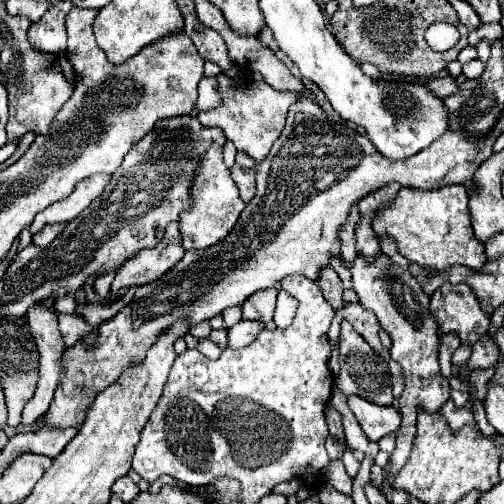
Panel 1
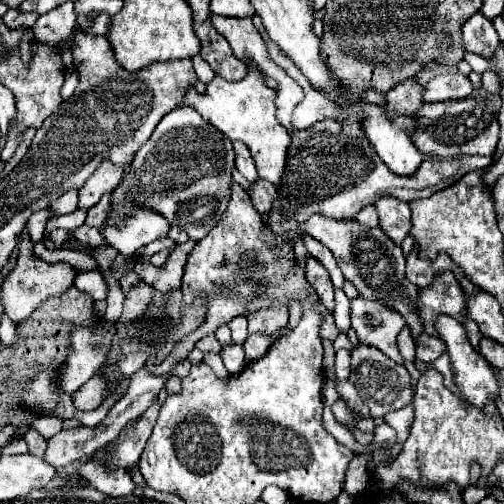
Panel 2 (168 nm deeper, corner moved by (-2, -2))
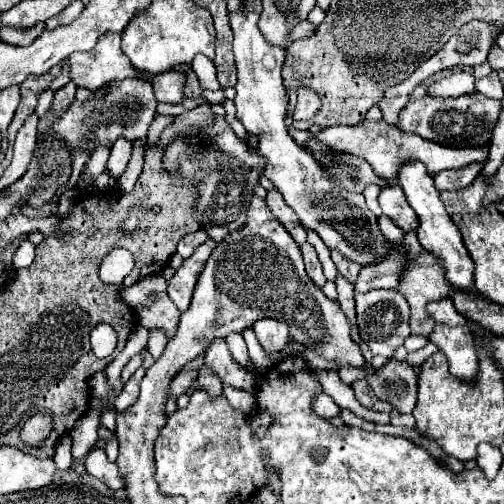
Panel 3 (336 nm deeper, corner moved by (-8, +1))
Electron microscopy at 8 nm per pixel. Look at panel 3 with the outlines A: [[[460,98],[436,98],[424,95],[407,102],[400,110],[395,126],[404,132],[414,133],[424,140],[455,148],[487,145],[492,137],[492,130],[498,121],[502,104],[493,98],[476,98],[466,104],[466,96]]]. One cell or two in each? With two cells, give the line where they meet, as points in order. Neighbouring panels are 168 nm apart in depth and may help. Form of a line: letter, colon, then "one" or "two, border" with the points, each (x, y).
A: one

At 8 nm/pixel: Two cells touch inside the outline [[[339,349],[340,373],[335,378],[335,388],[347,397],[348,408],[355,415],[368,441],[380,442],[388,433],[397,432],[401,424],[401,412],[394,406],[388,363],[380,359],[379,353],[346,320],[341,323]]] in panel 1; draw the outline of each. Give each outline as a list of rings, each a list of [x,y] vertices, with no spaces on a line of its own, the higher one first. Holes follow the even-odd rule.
[[[346,320],[341,323],[339,349],[340,373],[335,378],[335,388],[347,398],[354,395],[376,406],[393,406],[395,399],[392,396],[392,377],[388,363],[380,359],[379,353],[374,351],[366,339]]]
[[[350,395],[347,405],[355,415],[368,441],[380,442],[388,433],[397,432],[401,424],[401,412],[395,406],[376,406],[366,399]]]

